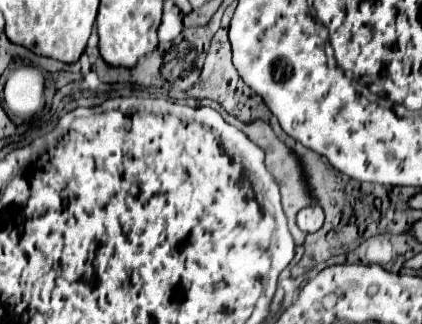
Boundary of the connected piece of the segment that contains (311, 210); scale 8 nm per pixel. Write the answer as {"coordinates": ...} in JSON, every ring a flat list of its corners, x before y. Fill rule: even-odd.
{"coordinates":[[313,203,313,205,309,205,309,207,305,207,305,209,299,211,297,225,305,233,315,233,315,231,319,231,323,227,323,217,325,217,323,209]]}

